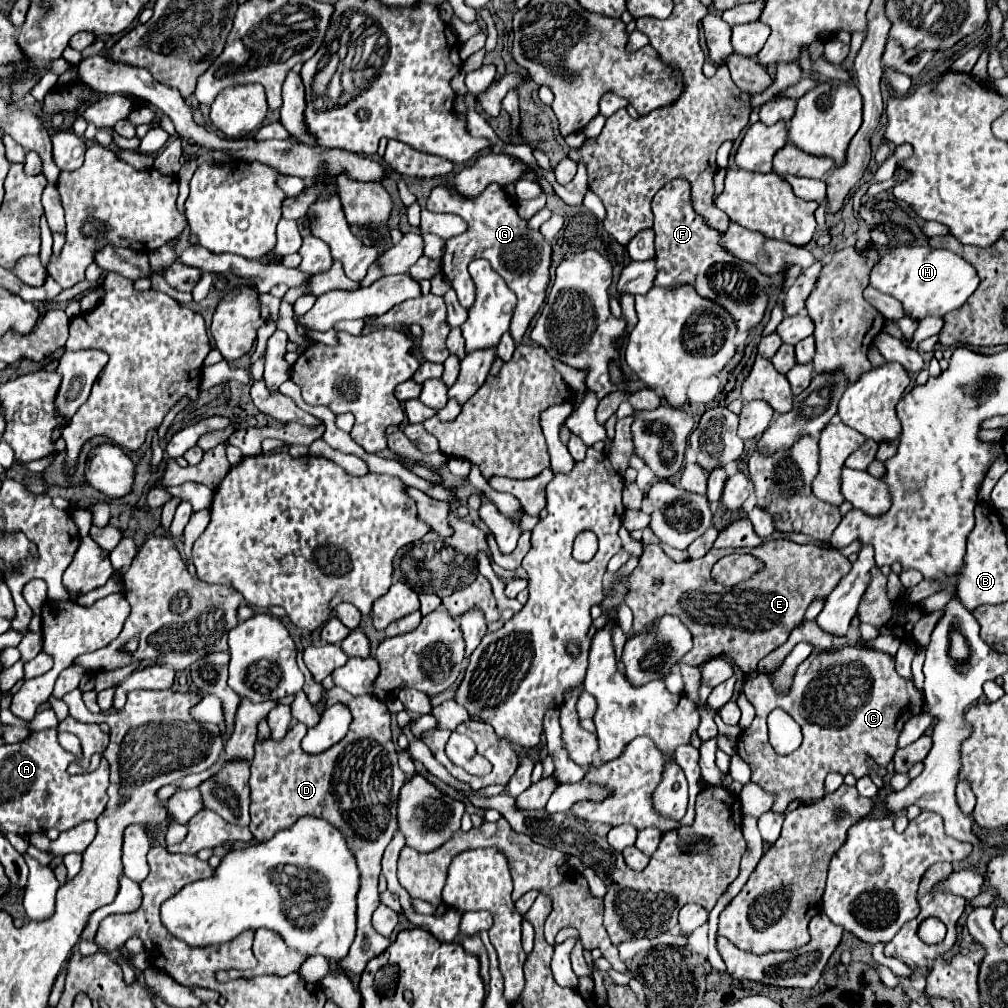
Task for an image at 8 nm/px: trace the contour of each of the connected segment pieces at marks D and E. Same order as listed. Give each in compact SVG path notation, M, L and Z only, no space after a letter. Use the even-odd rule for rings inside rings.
M297 651L297 665L305 675L303 691L307 693L309 701L317 703L323 695L327 699L327 705L341 701L351 709L353 721L351 721L349 733L339 743L335 743L333 747L329 747L327 751L323 751L319 755L311 755L301 749L301 739L305 737L308 730L303 725L291 727L281 743L273 743L273 741L255 743L255 757L251 761L251 777L249 777L249 787L251 787L251 807L249 807L251 825L249 825L249 829L257 841L265 841L265 839L271 839L277 831L289 829L293 825L293 821L309 815L309 817L319 817L319 819L329 821L335 829L339 829L343 833L343 837L347 839L347 847L353 851L353 855L357 859L357 867L361 873L361 887L357 893L357 937L349 949L349 955L345 957L345 961L341 961L341 965L347 973L349 971L363 973L367 961L377 957L391 943L387 937L379 935L371 927L371 913L380 904L377 877L381 873L381 855L383 855L385 847L389 845L393 833L397 831L397 791L405 783L405 773L397 765L397 753L395 753L395 745L391 741L391 731L389 731L387 705L383 701L377 701L373 695L353 697L339 687L333 687L329 693L323 693L321 683L317 683L313 679L313 675L307 671L307 667L303 665L301 651Z
M777 539L753 549L711 549L701 559L681 563L669 559L659 545L647 545L627 581L625 601L633 611L631 635L653 627L663 615L677 615L693 635L693 649L679 663L701 665L709 655L725 655L743 673L753 673L757 671L757 663L783 645L791 629L805 619L811 601L827 599L851 568L851 562L837 549L799 545L789 539ZM729 553L751 553L759 557L765 563L765 573L733 587L715 585L711 569L715 561Z

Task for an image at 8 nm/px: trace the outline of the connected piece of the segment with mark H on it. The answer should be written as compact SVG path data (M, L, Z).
M889 247L885 255L871 269L871 283L881 293L895 297L905 315L921 321L925 317L943 317L949 311L959 309L969 295L977 289L979 277L975 269L959 255L945 249L931 247Z

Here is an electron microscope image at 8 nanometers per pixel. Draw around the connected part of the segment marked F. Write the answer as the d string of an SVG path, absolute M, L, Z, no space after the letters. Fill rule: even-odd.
M673 179L653 199L655 199L655 257L653 257L653 261L657 267L653 285L659 285L659 287L675 287L677 283L693 285L701 297L721 305L733 317L737 333L749 331L755 325L759 325L759 321L763 319L763 313L767 309L767 301L769 301L767 291L771 287L771 277L763 275L757 269L757 265L735 257L721 245L721 239L725 233L719 233L717 229L709 227L707 221L699 213L695 213L693 203L691 203L691 183L689 181Z

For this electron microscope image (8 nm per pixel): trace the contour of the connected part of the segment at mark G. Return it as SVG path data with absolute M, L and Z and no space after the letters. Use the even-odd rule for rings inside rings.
M491 183L485 187L483 193L477 197L463 197L453 187L439 185L431 191L431 197L427 199L427 209L431 213L455 213L467 221L467 231L463 235L457 235L447 241L445 253L443 253L443 273L449 277L451 287L455 289L459 303L469 309L475 303L475 283L469 277L467 265L473 259L487 259L497 275L501 275L509 289L517 295L517 307L511 319L511 337L515 343L521 343L523 335L529 329L531 319L539 311L545 291L549 285L549 267L551 267L551 249L549 243L541 237L539 231L527 231L527 221L523 221L513 201L503 193L503 187L497 183Z

